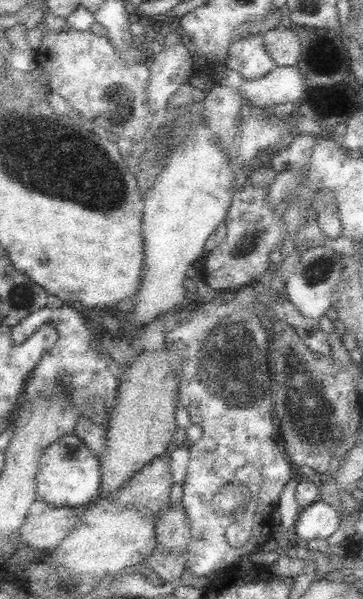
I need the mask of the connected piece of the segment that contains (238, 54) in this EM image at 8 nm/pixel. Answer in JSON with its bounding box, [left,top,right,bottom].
[223,33,275,80]

